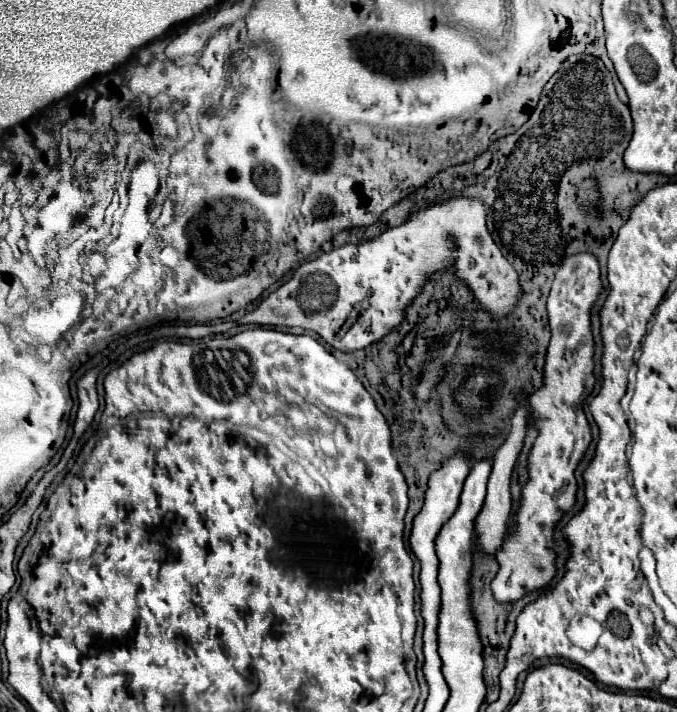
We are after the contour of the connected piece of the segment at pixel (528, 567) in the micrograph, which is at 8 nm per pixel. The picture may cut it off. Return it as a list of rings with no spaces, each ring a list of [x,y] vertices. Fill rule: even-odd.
[[[576,254],[564,260],[552,282],[552,292],[548,296],[552,340],[546,354],[542,386],[528,398],[532,426],[538,436],[528,454],[528,480],[522,486],[518,510],[510,514],[510,530],[504,534],[502,546],[496,552],[500,570],[492,580],[492,592],[496,600],[502,602],[516,602],[526,592],[542,588],[554,578],[554,552],[550,550],[552,530],[574,505],[574,468],[592,440],[582,402],[596,382],[592,374],[594,338],[590,332],[590,306],[596,302],[600,290],[600,268],[592,254]]]

